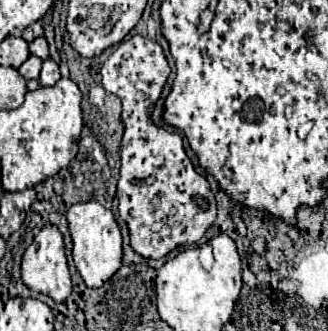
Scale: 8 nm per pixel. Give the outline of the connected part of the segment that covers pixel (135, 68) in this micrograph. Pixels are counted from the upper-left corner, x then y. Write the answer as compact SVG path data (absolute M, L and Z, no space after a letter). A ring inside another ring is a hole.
M132 35L104 61L102 85L108 93L122 99L124 137L120 149L120 179L118 179L118 213L130 229L130 247L144 259L162 259L180 245L200 241L206 229L216 219L216 201L210 193L206 177L194 171L192 161L184 151L178 133L164 131L150 121L150 105L160 99L162 87L170 75L170 65L162 47L148 37ZM164 221L162 229L152 231L152 225Z

